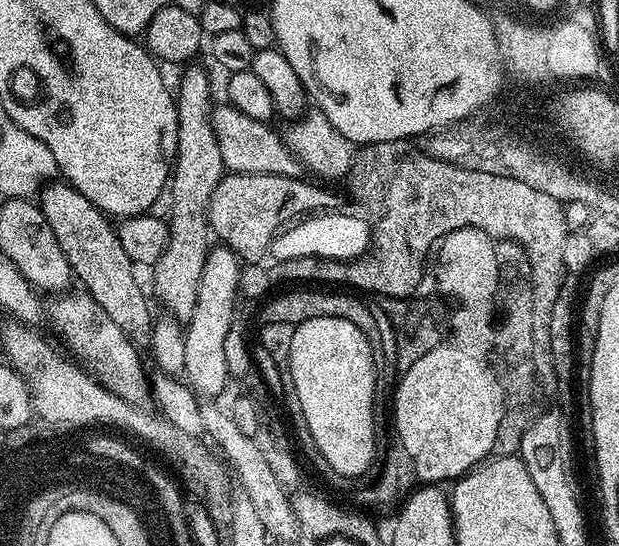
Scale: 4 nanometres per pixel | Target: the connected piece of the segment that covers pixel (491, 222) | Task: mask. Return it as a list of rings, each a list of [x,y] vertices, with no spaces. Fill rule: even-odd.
[[[396,139],[395,141],[383,141],[382,143],[370,143],[362,146],[360,150],[354,154],[353,168],[350,169],[347,176],[347,184],[349,183],[349,191],[374,215],[377,220],[372,220],[372,244],[371,250],[362,255],[361,258],[352,259],[349,262],[341,262],[335,259],[326,259],[321,263],[321,275],[333,275],[333,285],[343,285],[346,283],[346,288],[356,289],[358,292],[370,291],[375,297],[385,296],[387,298],[394,297],[394,295],[401,295],[404,298],[409,297],[416,293],[416,287],[423,282],[423,275],[427,267],[427,260],[430,258],[431,252],[434,250],[437,240],[443,239],[445,235],[451,233],[453,230],[463,229],[464,227],[474,227],[475,229],[485,231],[486,235],[492,232],[496,232],[497,235],[513,235],[517,236],[517,239],[524,242],[526,247],[529,248],[529,253],[533,257],[533,263],[536,266],[536,303],[534,308],[536,310],[535,318],[531,320],[533,326],[533,332],[531,333],[531,339],[536,340],[536,344],[533,346],[533,368],[538,371],[543,380],[549,381],[554,378],[555,367],[552,365],[551,355],[551,309],[554,308],[555,299],[559,296],[560,286],[563,285],[565,276],[567,274],[565,266],[563,265],[563,241],[567,241],[567,237],[571,233],[571,226],[565,220],[567,218],[566,208],[559,200],[555,200],[553,197],[549,197],[544,193],[535,192],[528,185],[523,185],[520,181],[509,180],[507,177],[492,176],[490,173],[477,173],[474,170],[463,169],[455,164],[449,164],[447,161],[437,160],[435,156],[429,155],[428,150],[422,149],[421,151],[417,147],[412,147],[412,142]]]

